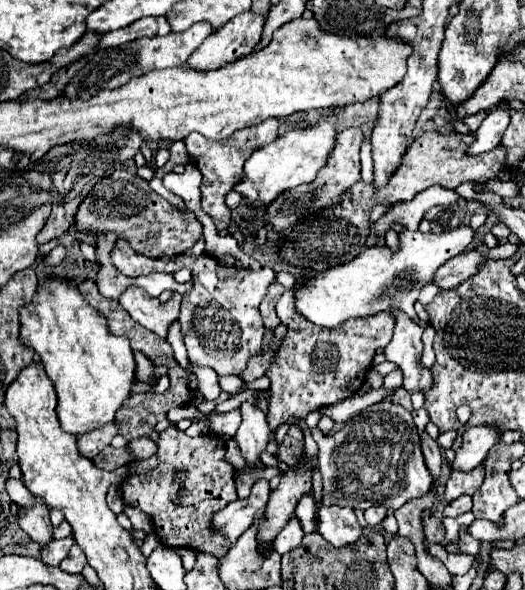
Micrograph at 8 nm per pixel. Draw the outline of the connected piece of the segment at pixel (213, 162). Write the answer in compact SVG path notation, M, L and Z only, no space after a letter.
M269 118L263 124L251 126L251 128L243 128L235 134L231 134L231 138L223 140L223 142L211 142L207 138L203 138L203 134L195 134L191 132L185 138L185 146L189 156L193 158L193 162L197 164L197 168L203 174L203 184L201 184L201 194L203 194L203 210L213 218L215 228L227 230L229 220L231 220L231 210L225 206L225 194L243 178L243 164L245 160L261 146L271 144L277 138L277 128L279 128L279 120L277 118Z

